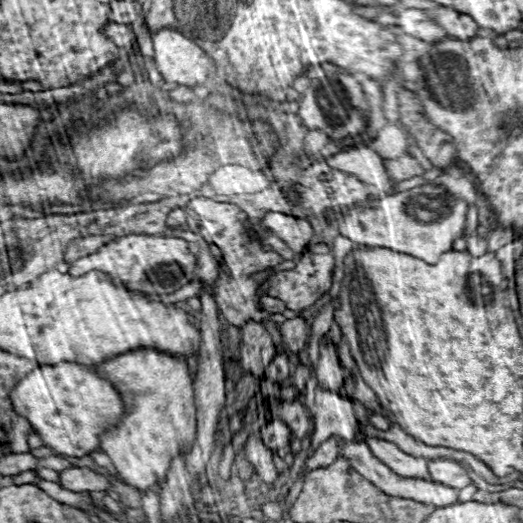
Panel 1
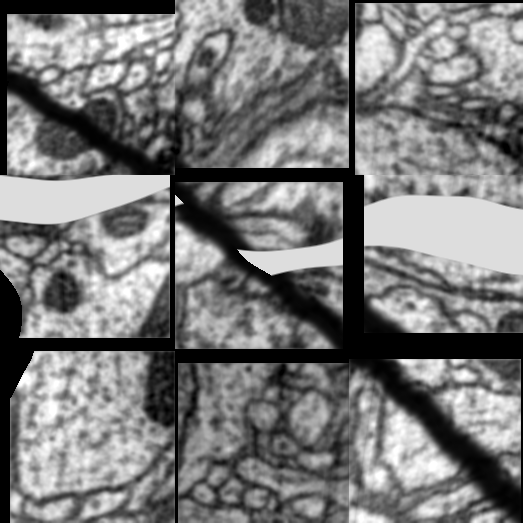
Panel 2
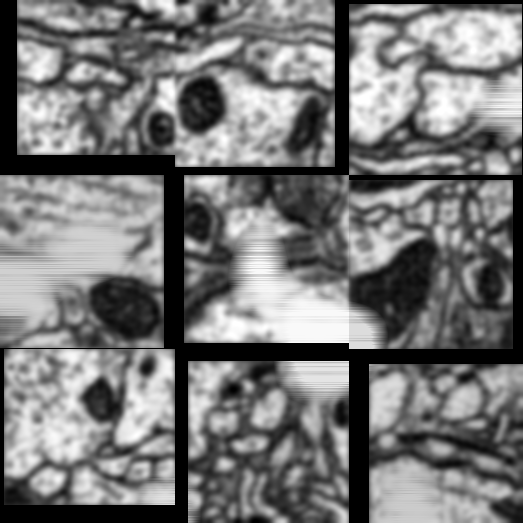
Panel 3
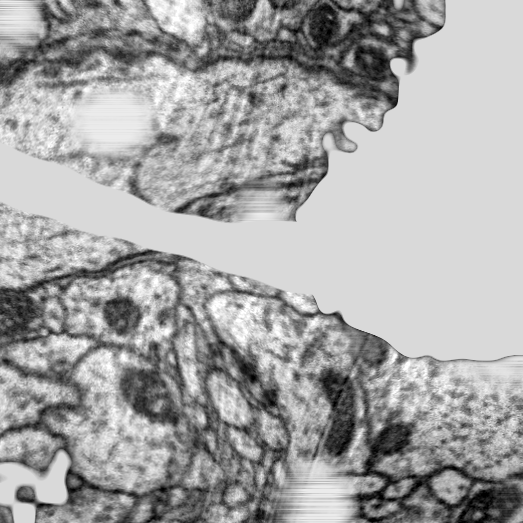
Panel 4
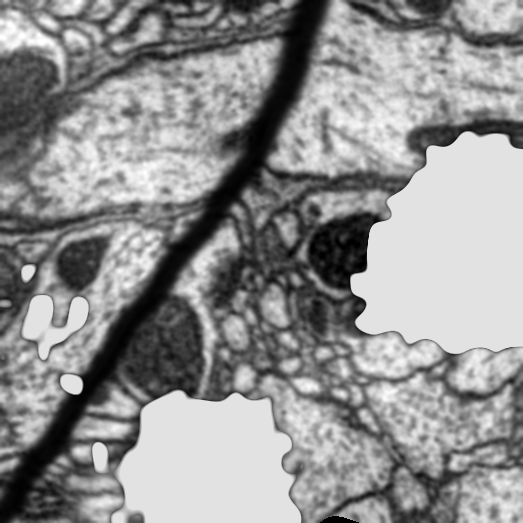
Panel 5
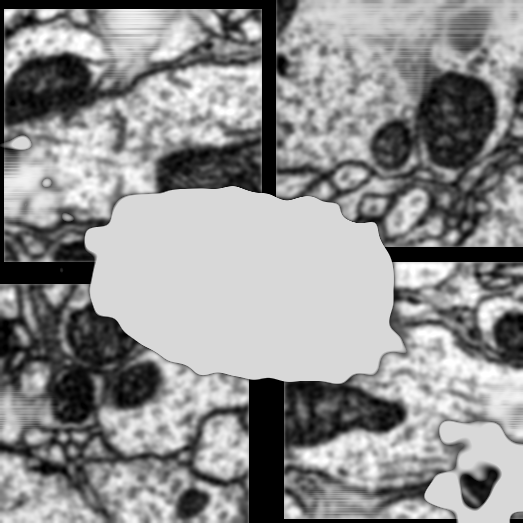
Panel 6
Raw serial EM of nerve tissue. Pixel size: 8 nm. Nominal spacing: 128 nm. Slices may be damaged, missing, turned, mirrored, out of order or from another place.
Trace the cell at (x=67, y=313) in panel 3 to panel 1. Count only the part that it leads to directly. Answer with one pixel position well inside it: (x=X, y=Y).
(x=81, y=247)

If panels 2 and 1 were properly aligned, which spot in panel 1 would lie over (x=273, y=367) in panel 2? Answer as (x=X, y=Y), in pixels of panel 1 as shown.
(x=271, y=294)

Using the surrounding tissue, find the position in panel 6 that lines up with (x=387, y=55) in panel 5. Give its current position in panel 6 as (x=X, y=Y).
(x=478, y=396)

